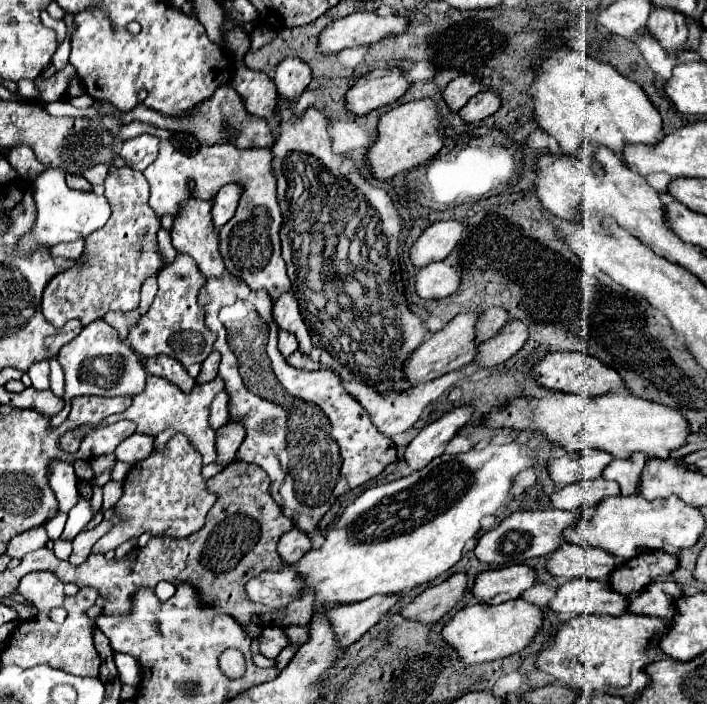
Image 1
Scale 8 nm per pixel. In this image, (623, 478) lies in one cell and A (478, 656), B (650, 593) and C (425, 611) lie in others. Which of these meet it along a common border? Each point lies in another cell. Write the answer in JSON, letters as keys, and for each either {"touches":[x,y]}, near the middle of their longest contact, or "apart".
{"A":"apart","B":"apart","C":"apart"}

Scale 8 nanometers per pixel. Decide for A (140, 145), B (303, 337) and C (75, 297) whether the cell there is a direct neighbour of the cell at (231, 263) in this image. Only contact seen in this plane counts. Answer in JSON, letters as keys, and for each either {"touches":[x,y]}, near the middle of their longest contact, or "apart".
{"A":{"touches":[155,158]},"B":{"touches":[281,294]},"C":{"touches":[149,195]}}

